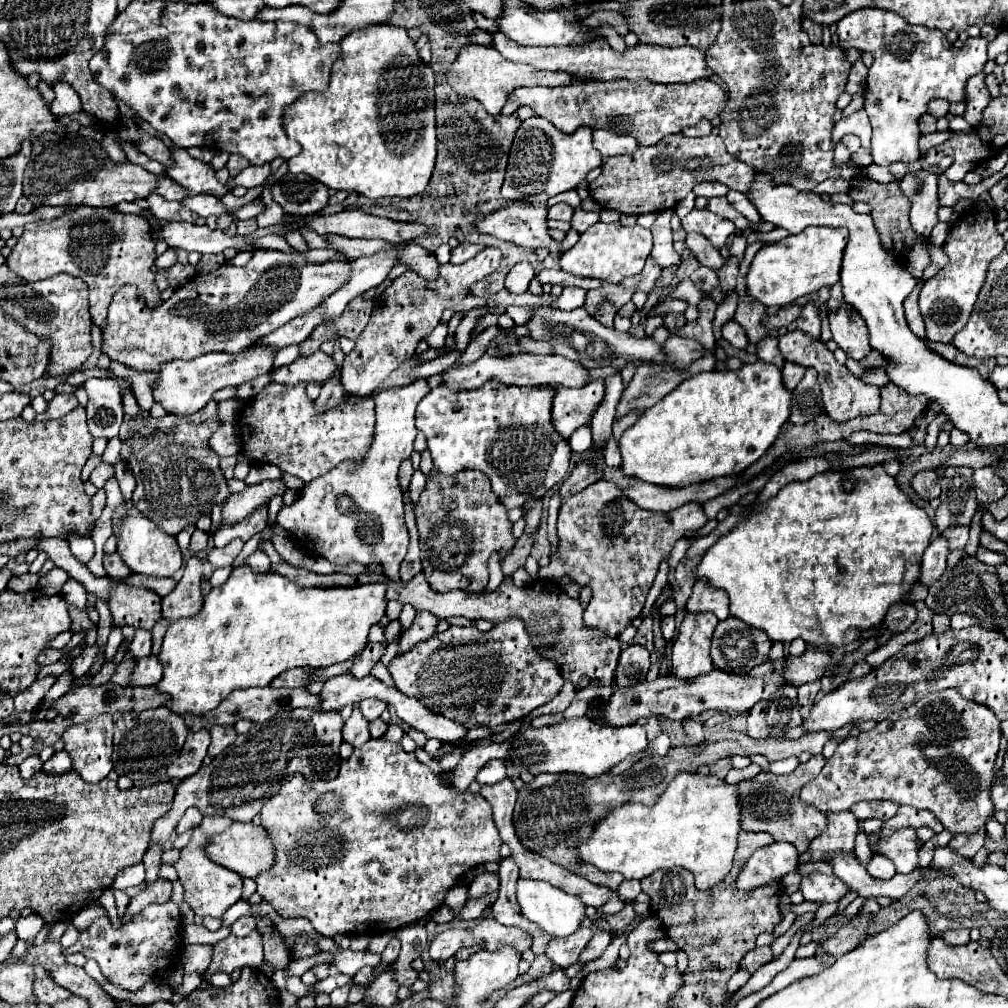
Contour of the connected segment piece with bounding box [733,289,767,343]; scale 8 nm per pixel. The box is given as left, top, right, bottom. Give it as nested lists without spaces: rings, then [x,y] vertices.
[[[741,289],[735,291],[739,295],[739,301],[737,301],[737,311],[733,321],[745,329],[749,343],[757,343],[761,337],[767,335],[765,327],[761,325],[761,319],[765,317],[765,305],[757,303],[755,299],[749,299],[749,295],[741,293]]]

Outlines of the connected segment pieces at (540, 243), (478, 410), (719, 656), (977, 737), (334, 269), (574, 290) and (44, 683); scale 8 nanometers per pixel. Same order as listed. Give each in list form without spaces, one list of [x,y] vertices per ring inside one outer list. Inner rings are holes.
[[[511,205],[507,209],[501,209],[497,213],[491,213],[487,217],[479,217],[473,221],[475,227],[481,231],[481,233],[489,233],[489,235],[495,235],[497,239],[501,241],[513,241],[517,245],[523,245],[523,247],[546,247],[551,253],[551,257],[559,259],[559,255],[563,255],[567,249],[573,247],[573,243],[577,241],[577,233],[569,233],[563,241],[555,241],[549,237],[547,233],[547,207],[519,207],[519,205]]]
[[[489,381],[473,391],[449,391],[447,387],[437,387],[429,391],[417,407],[417,427],[427,437],[427,449],[431,451],[433,463],[445,475],[453,475],[463,469],[483,471],[491,479],[493,493],[505,505],[505,509],[523,507],[529,499],[545,497],[549,489],[561,485],[571,469],[569,443],[549,423],[553,391],[551,389],[531,389],[531,387],[509,387],[499,381]],[[511,435],[511,441],[501,447],[497,453],[499,439]]]
[[[729,617],[719,621],[711,639],[711,661],[717,669],[727,673],[745,675],[755,665],[765,663],[769,657],[771,641],[765,631],[753,629],[747,623]]]
[[[947,689],[921,697],[913,707],[893,713],[879,721],[871,731],[849,737],[827,759],[821,773],[801,789],[801,799],[819,811],[845,811],[859,801],[889,799],[899,805],[927,809],[943,823],[945,829],[955,833],[973,833],[985,827],[995,809],[989,797],[993,785],[993,763],[999,751],[999,719],[973,701],[963,699],[957,691]]]
[[[257,249],[253,253],[253,259],[243,267],[221,265],[211,273],[195,275],[177,291],[173,291],[173,295],[159,309],[149,309],[135,287],[123,287],[121,291],[117,291],[117,295],[113,295],[109,307],[109,325],[103,331],[103,353],[109,355],[113,361],[119,361],[137,371],[159,371],[165,363],[171,363],[175,359],[191,361],[211,351],[241,353],[247,347],[251,347],[257,339],[275,331],[277,327],[289,323],[295,317],[305,315],[309,307],[315,307],[317,303],[321,303],[321,299],[325,299],[325,295],[337,291],[337,287],[345,283],[347,275],[349,263],[309,263],[301,255]]]
[[[569,285],[569,287],[563,287],[563,293],[559,295],[557,301],[553,301],[551,305],[557,307],[557,309],[565,309],[565,311],[571,311],[571,309],[577,309],[577,307],[583,307],[585,299],[587,299],[587,289],[581,289],[581,287],[575,287],[575,285]]]
[[[47,675],[43,679],[37,679],[37,683],[29,685],[15,697],[15,709],[17,711],[33,711],[37,703],[45,697],[45,693],[51,689],[51,685],[57,681],[55,675]]]

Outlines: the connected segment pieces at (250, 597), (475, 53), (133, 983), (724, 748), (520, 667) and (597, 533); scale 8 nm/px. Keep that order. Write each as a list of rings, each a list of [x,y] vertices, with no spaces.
[[[235,567],[221,587],[209,591],[203,601],[203,609],[197,615],[177,619],[169,625],[159,653],[165,673],[163,679],[153,685],[153,689],[169,697],[165,701],[169,711],[177,715],[205,715],[235,689],[267,687],[279,673],[287,669],[317,669],[351,659],[367,645],[369,627],[379,623],[379,619],[385,615],[385,605],[385,587],[381,587],[381,583],[339,589],[301,589],[277,573],[257,575],[251,571],[251,567]]]
[[[463,45],[459,49],[459,55],[447,63],[445,69],[445,79],[447,85],[465,99],[477,99],[483,103],[487,113],[497,115],[501,113],[505,105],[507,91],[513,91],[517,87],[533,87],[533,85],[565,85],[571,81],[569,73],[553,73],[553,71],[541,71],[529,65],[517,65],[507,59],[503,59],[493,47],[483,47],[483,45]]]
[[[167,901],[163,905],[147,905],[141,913],[137,913],[131,921],[115,927],[109,917],[95,919],[89,929],[79,935],[79,941],[67,949],[63,955],[83,953],[87,959],[95,959],[101,967],[101,973],[119,989],[137,991],[149,979],[161,975],[165,971],[167,959],[175,955],[175,943],[181,937],[181,915],[179,905]]]
[[[717,729],[713,733],[707,735],[707,739],[701,745],[693,745],[693,747],[679,747],[679,749],[671,749],[665,757],[647,757],[637,761],[629,771],[621,773],[621,775],[599,775],[593,779],[585,779],[583,775],[549,775],[549,773],[541,773],[537,775],[531,783],[523,785],[519,789],[519,799],[515,803],[515,813],[513,813],[513,823],[515,823],[515,831],[517,837],[521,839],[521,843],[525,847],[529,847],[531,851],[547,857],[549,861],[571,869],[577,875],[587,877],[591,883],[595,885],[603,885],[609,889],[617,889],[619,883],[623,881],[623,875],[617,873],[603,873],[597,871],[595,867],[585,867],[585,863],[579,863],[577,859],[577,849],[575,843],[577,839],[585,839],[585,835],[589,835],[589,827],[593,827],[593,823],[597,823],[597,819],[601,819],[601,815],[605,815],[605,811],[611,811],[613,807],[625,803],[625,801],[641,801],[641,803],[653,803],[653,799],[657,799],[657,795],[661,795],[661,791],[665,791],[665,787],[671,783],[671,779],[681,773],[695,773],[697,767],[701,765],[711,765],[717,759],[729,757],[729,755],[751,755],[751,753],[761,753],[765,755],[769,761],[777,761],[777,759],[787,759],[787,757],[797,757],[803,751],[809,751],[811,755],[821,753],[823,745],[831,739],[831,733],[819,733],[819,735],[803,735],[795,741],[787,741],[787,739],[753,739],[745,733],[739,731],[731,731],[731,729]]]
[[[521,619],[501,621],[485,633],[477,631],[475,627],[451,625],[447,631],[433,635],[403,655],[397,655],[389,665],[389,673],[401,693],[419,699],[433,713],[441,713],[465,727],[489,729],[523,719],[529,711],[549,703],[563,687],[561,667],[553,659],[545,659],[537,653]]]
[[[587,489],[561,505],[557,549],[551,553],[551,563],[539,569],[539,579],[553,581],[569,577],[581,587],[591,587],[591,601],[583,613],[585,625],[617,637],[641,615],[659,563],[669,557],[673,543],[681,539],[681,535],[695,533],[707,521],[697,503],[685,503],[667,513],[653,513],[639,509],[617,491],[603,491],[605,489],[601,489],[603,509],[599,513],[587,513]]]

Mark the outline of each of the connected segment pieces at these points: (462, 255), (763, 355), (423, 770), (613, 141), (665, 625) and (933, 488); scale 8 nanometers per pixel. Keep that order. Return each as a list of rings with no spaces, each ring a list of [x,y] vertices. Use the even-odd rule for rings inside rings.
[[[459,243],[455,249],[451,249],[451,263],[465,263],[467,259],[475,257],[477,251],[481,251],[483,245],[473,245],[473,243]]]
[[[765,337],[757,343],[757,357],[765,363],[773,363],[777,367],[783,367],[783,359],[781,359],[781,353],[777,349],[777,339],[775,337]]]
[[[371,739],[363,747],[355,749],[349,759],[343,759],[339,765],[339,775],[333,781],[309,781],[301,775],[287,775],[279,793],[265,801],[265,805],[261,809],[261,825],[265,827],[269,839],[275,845],[275,863],[271,865],[271,869],[267,869],[255,877],[257,893],[281,917],[307,917],[313,923],[315,931],[325,935],[325,937],[333,937],[337,933],[343,933],[343,935],[357,935],[357,933],[379,935],[385,931],[397,931],[399,927],[409,925],[409,923],[417,923],[419,919],[427,917],[433,909],[437,909],[443,903],[447,889],[457,885],[469,869],[473,869],[481,863],[487,863],[487,861],[499,863],[501,861],[499,847],[503,845],[499,831],[495,827],[493,815],[491,815],[491,807],[479,793],[457,791],[453,785],[443,783],[443,779],[439,775],[435,775],[427,765],[417,761],[415,753],[407,753],[407,751],[403,751],[403,747],[399,743],[389,743],[383,739]],[[327,793],[335,793],[341,799],[339,809],[329,811],[325,815],[319,815],[315,811],[315,801]]]
[[[603,129],[593,131],[593,143],[595,143],[595,149],[603,157],[631,155],[633,151],[639,149],[637,139],[633,139],[631,135],[617,135],[617,133],[609,133],[609,131],[603,131]]]
[[[665,615],[661,619],[661,631],[663,631],[665,641],[671,641],[675,637],[675,617],[673,615]]]
[[[927,469],[927,471],[919,471],[911,477],[911,487],[915,489],[915,493],[925,499],[925,501],[931,501],[931,499],[937,499],[941,489],[939,489],[939,483],[937,483],[937,473],[933,469]]]

